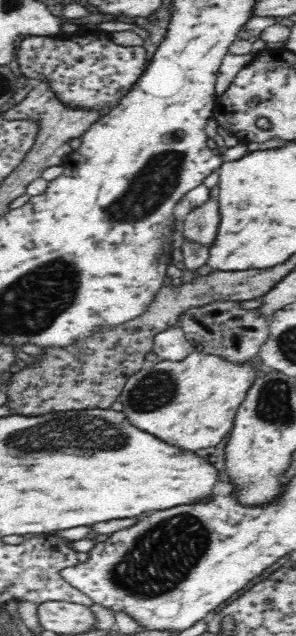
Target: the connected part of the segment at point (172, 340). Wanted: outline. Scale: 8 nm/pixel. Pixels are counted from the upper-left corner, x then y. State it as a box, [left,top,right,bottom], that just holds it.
[153,327,192,361]

